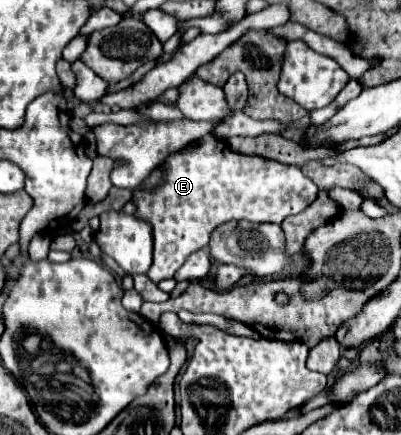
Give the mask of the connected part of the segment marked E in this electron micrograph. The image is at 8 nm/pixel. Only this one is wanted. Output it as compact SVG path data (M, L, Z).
M209 134L199 140L197 146L185 146L179 152L173 152L163 164L163 182L155 188L141 190L137 188L133 194L133 204L137 206L135 218L145 220L153 228L153 264L147 276L157 284L165 278L173 278L173 274L185 264L189 254L201 250L209 242L209 234L219 224L229 220L253 220L253 222L275 222L281 224L287 216L299 214L305 210L317 196L319 188L309 180L299 166L281 164L275 160L267 160L261 156L245 156L225 146L223 140Z

